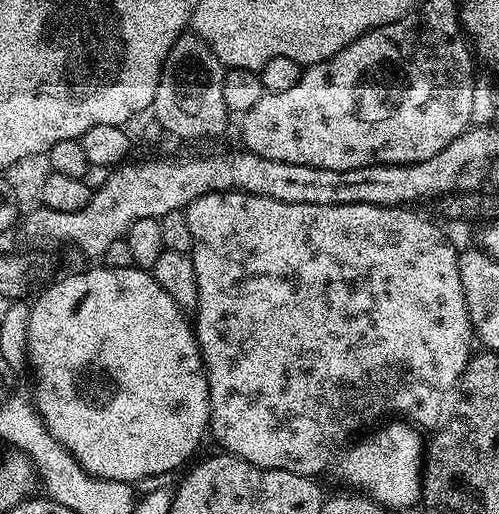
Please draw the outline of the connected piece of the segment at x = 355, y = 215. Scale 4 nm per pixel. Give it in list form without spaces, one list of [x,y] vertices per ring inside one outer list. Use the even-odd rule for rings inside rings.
[[[215,190],[212,194],[198,196],[198,200],[186,207],[190,233],[194,235],[190,257],[198,284],[194,329],[204,361],[204,375],[208,378],[210,434],[216,437],[221,451],[238,456],[258,468],[285,470],[310,478],[320,476],[331,464],[332,457],[334,462],[337,455],[361,433],[359,430],[363,426],[379,423],[383,414],[407,416],[420,428],[435,427],[441,421],[444,401],[451,390],[453,393],[457,389],[468,366],[472,342],[474,346],[474,331],[468,319],[466,296],[462,292],[460,254],[452,247],[451,240],[416,210],[419,209],[374,204],[286,204],[266,196],[243,194],[241,190]]]

